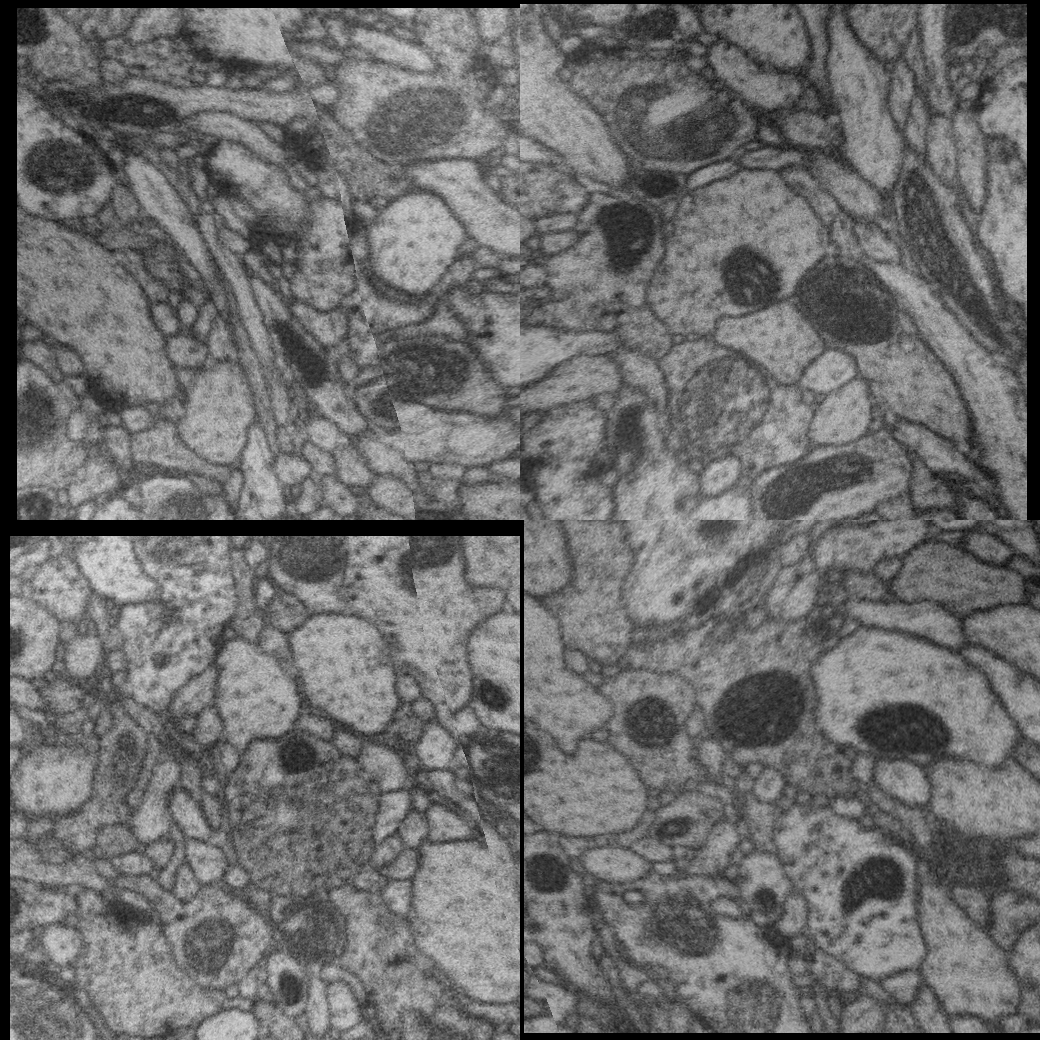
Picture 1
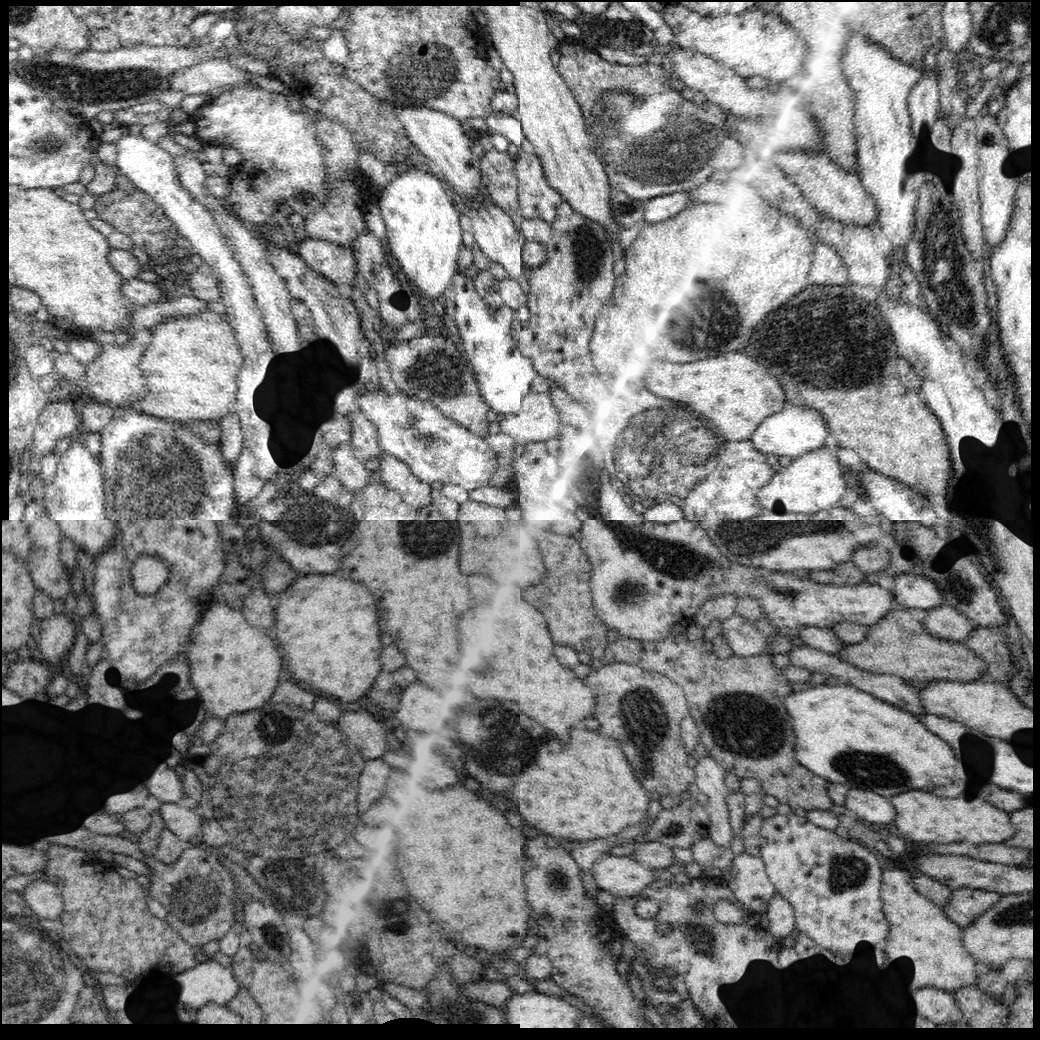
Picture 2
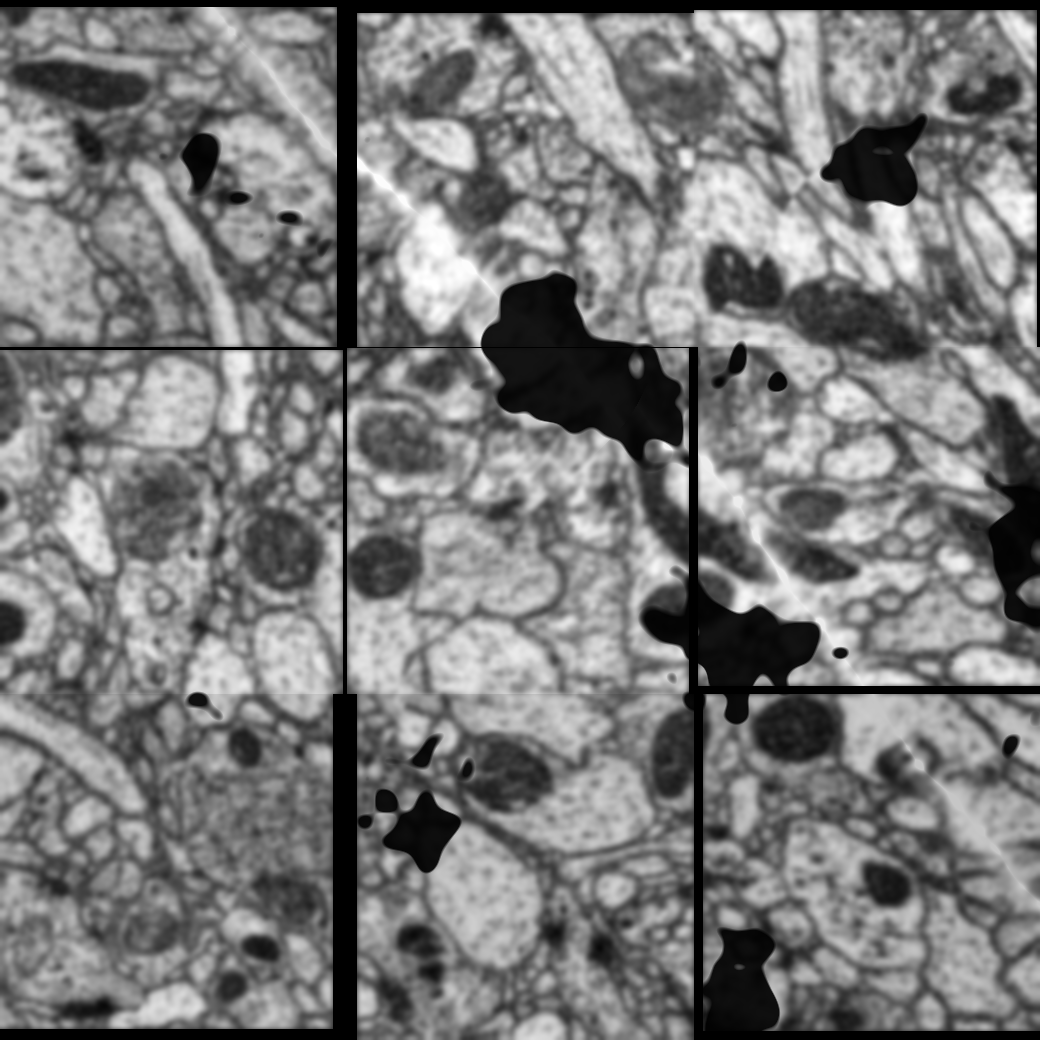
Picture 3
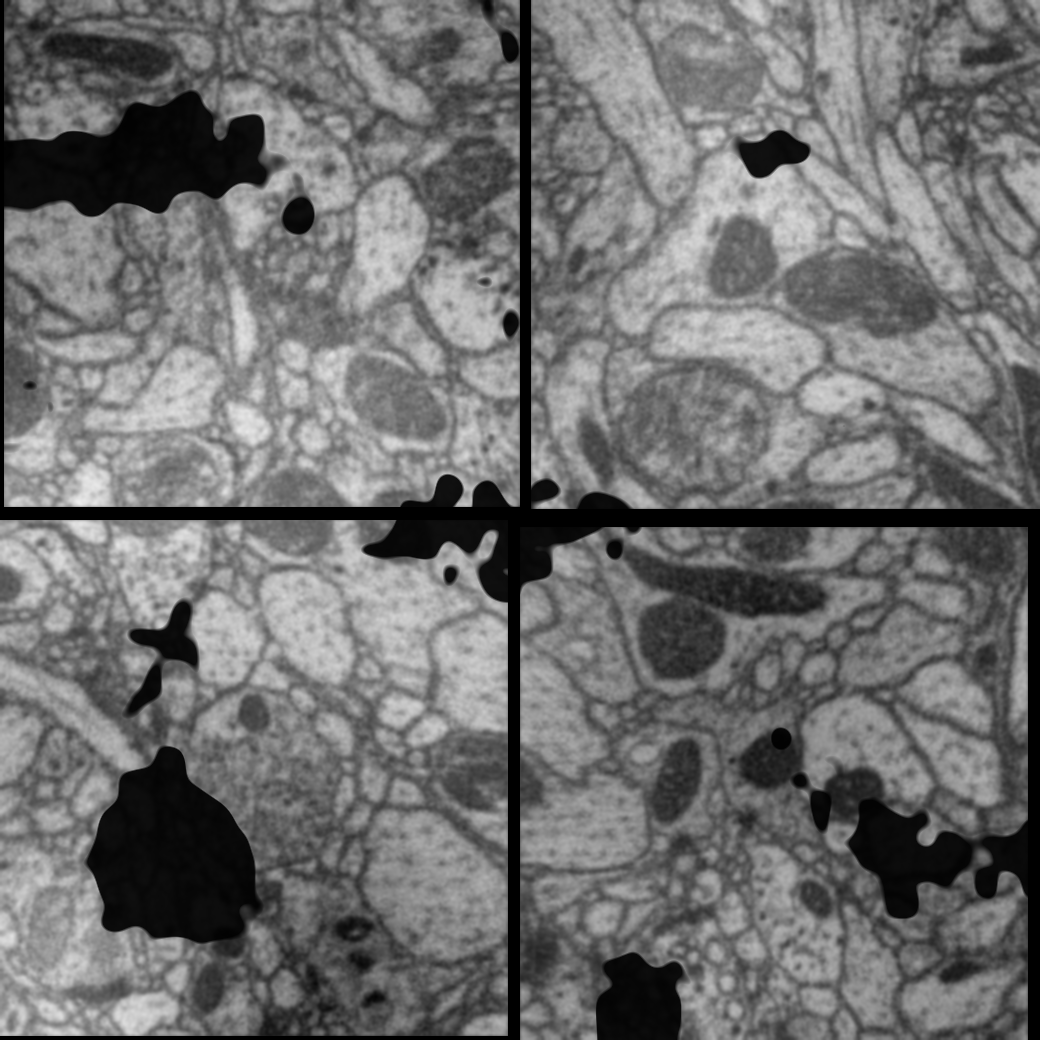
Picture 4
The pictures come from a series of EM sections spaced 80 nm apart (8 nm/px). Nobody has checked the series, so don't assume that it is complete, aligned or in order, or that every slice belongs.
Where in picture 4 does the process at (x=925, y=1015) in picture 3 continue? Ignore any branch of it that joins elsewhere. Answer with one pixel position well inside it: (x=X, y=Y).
(x=846, y=1028)

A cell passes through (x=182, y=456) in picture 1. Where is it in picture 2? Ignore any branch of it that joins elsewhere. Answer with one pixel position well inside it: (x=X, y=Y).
(x=116, y=377)

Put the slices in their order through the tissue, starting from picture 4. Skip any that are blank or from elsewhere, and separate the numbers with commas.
4, 3, 2, 1

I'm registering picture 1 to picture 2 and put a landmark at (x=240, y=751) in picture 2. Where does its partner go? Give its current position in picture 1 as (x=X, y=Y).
(x=257, y=778)

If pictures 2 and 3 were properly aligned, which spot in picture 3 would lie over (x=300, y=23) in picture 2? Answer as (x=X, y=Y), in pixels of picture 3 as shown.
(x=290, y=43)

